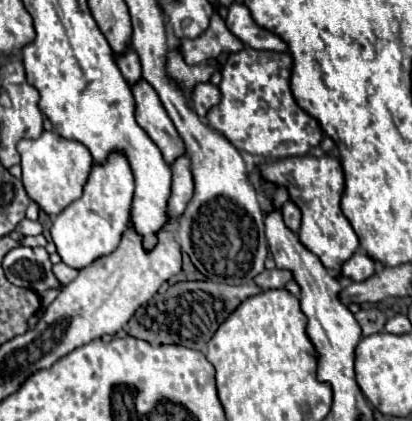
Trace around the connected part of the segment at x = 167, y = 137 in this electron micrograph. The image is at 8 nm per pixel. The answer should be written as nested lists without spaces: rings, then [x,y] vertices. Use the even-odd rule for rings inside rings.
[[[140,80],[138,84],[134,84],[132,94],[136,100],[138,124],[148,132],[154,144],[162,150],[164,160],[168,164],[174,164],[174,160],[182,156],[182,152],[186,152],[186,146],[184,146],[184,140],[178,136],[178,130],[170,122],[158,94],[146,80]]]

